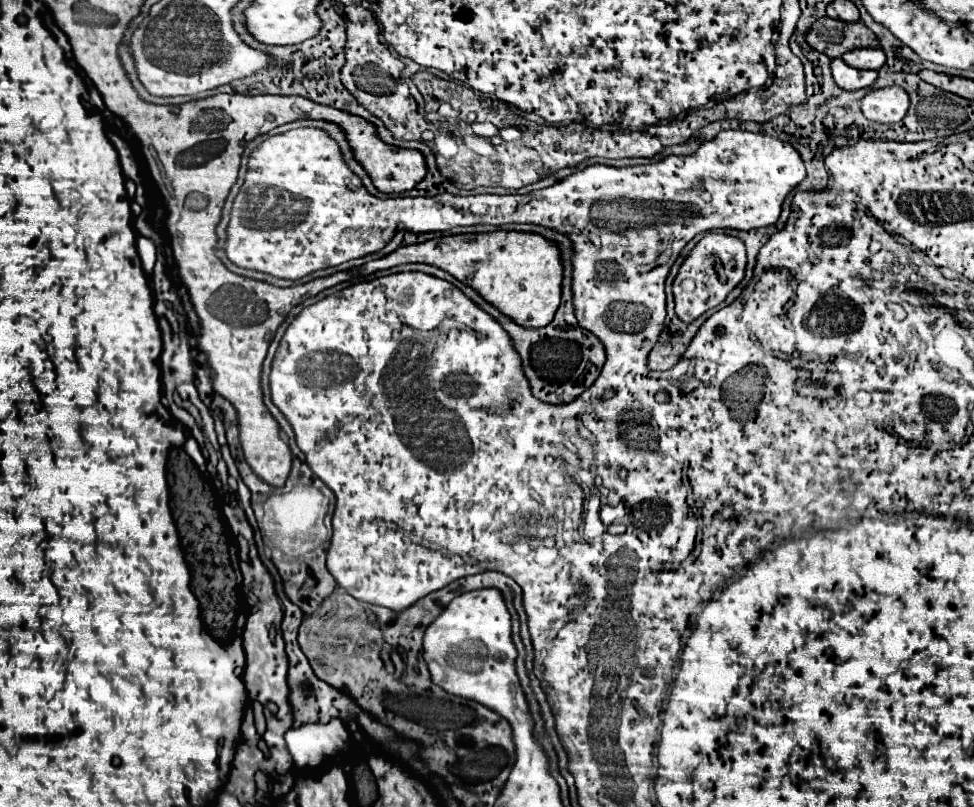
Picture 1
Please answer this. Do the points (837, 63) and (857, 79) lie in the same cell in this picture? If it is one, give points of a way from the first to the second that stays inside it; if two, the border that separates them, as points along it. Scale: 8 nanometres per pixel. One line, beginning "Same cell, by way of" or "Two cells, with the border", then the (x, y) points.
Same cell, by way of (847, 74)

